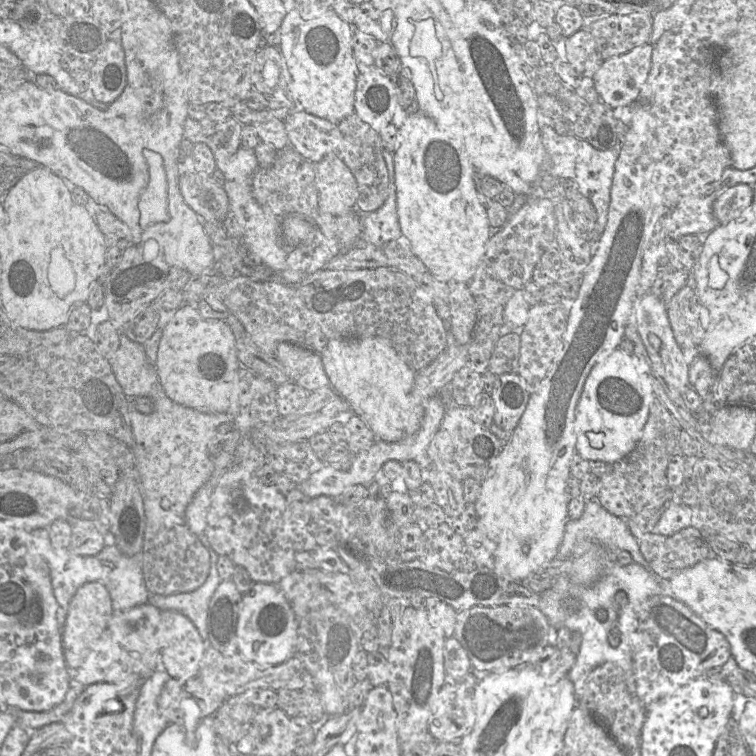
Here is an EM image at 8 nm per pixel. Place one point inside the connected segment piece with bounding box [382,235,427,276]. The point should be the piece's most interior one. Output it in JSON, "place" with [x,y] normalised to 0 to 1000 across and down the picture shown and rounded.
{"place":[528,335]}

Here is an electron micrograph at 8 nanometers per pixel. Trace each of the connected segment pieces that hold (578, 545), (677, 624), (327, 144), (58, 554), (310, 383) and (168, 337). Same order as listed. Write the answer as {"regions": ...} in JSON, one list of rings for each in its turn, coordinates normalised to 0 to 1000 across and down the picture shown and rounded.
{"regions":[[[[776,663],[770,683],[763,688],[753,687],[750,689],[737,739],[757,739],[769,735],[783,722],[794,726],[800,737],[808,739],[812,730],[828,728],[836,734],[837,742],[860,755],[860,750],[847,729],[845,714],[833,704],[829,689],[806,679],[790,663]]],[[[886,784],[866,787],[851,798],[844,817],[844,829],[836,839],[836,869],[841,917],[853,938],[915,899],[933,896],[931,893],[938,885],[955,881],[970,870],[960,843],[939,829]]],[[[399,146],[382,151],[376,165],[382,190],[410,213],[419,216],[437,202],[447,206],[452,190],[447,163]]],[[[61,698],[38,700],[46,722],[65,749],[69,780],[74,802],[90,807],[94,791],[101,780],[115,770],[132,770],[143,780],[151,810],[164,810],[179,802],[196,796],[197,783],[193,779],[188,759],[188,733],[175,737],[164,735],[156,725],[143,716],[138,725],[124,735],[106,735],[93,726],[75,726],[67,721]]],[[[381,452],[366,456],[364,474],[369,478],[384,504],[406,519],[435,509],[422,468]]],[[[242,402],[217,433],[205,487],[228,530],[270,546],[298,546],[308,554],[317,545],[319,503],[327,504],[329,519],[337,499],[315,475],[311,446],[300,425],[269,421],[258,402]]]]}

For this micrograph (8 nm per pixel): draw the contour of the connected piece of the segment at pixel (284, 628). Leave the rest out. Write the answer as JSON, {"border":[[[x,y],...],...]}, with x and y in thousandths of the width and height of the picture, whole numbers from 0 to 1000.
{"border":[[[336,771],[321,786],[313,821],[313,864],[341,885],[368,880],[389,865],[393,844],[394,819],[366,774]]]}

